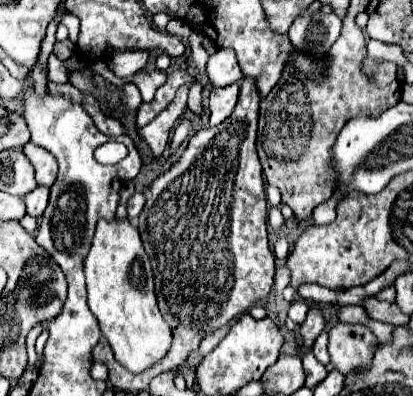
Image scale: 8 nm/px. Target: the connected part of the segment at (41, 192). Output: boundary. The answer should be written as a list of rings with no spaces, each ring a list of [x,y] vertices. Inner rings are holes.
[[[37,186],[35,190],[31,190],[31,194],[25,196],[27,214],[39,218],[47,206],[47,200],[49,200],[49,188],[47,186]]]

